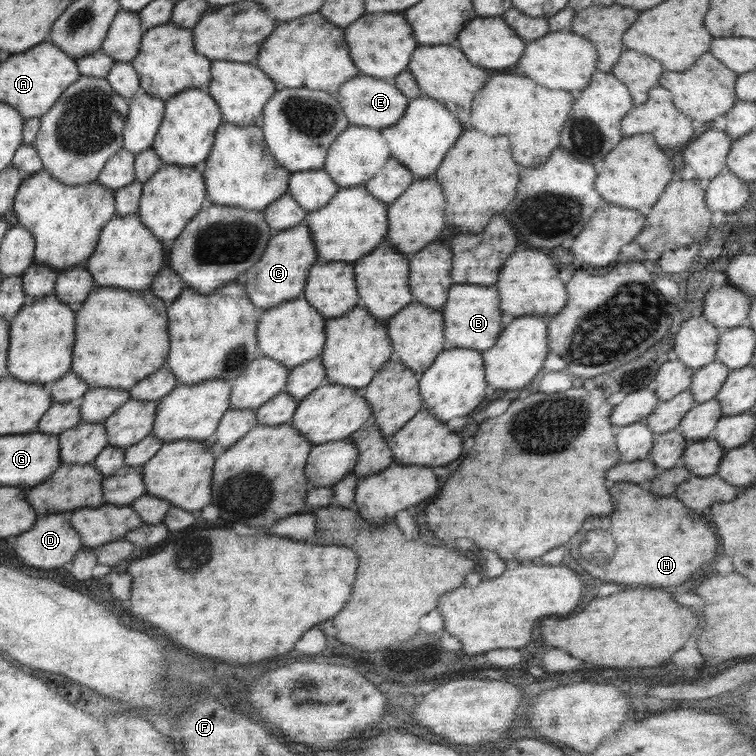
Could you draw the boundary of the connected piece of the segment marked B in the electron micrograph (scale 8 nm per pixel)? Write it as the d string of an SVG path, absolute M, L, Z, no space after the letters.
M452 285L448 291L446 304L440 311L444 319L445 350L468 349L482 353L496 344L505 328L502 324L500 295L494 286Z

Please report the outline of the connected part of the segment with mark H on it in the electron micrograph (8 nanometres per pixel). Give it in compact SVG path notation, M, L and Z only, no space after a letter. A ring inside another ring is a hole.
M618 482L610 488L616 512L610 516L610 526L604 528L612 542L616 544L614 556L610 554L608 562L604 564L590 564L584 570L590 572L594 578L604 582L616 582L616 584L628 584L628 586L652 586L652 588L664 588L664 586L678 586L688 580L692 572L696 572L702 564L712 562L716 556L716 534L708 528L708 524L700 518L696 518L695 511L690 512L681 500L674 496L658 496L648 490L646 485L637 485L630 482Z

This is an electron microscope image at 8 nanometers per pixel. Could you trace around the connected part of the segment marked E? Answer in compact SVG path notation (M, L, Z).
M359 74L347 80L335 95L350 125L381 130L396 124L407 109L409 98L392 81Z

